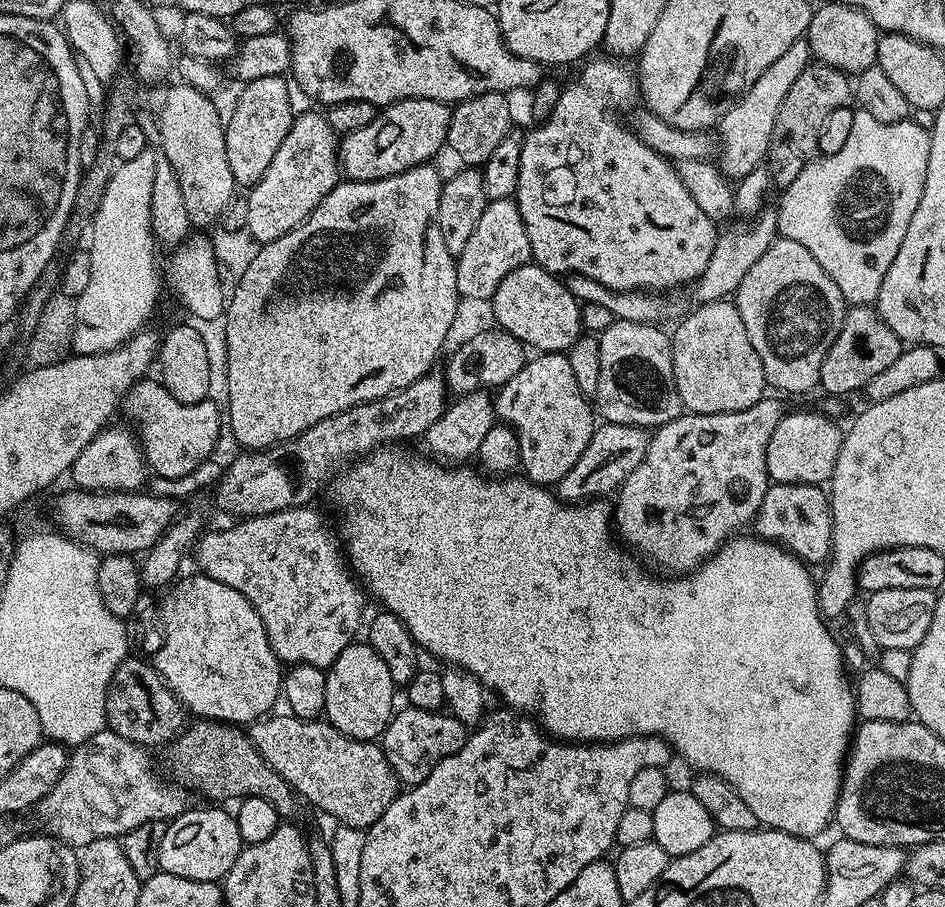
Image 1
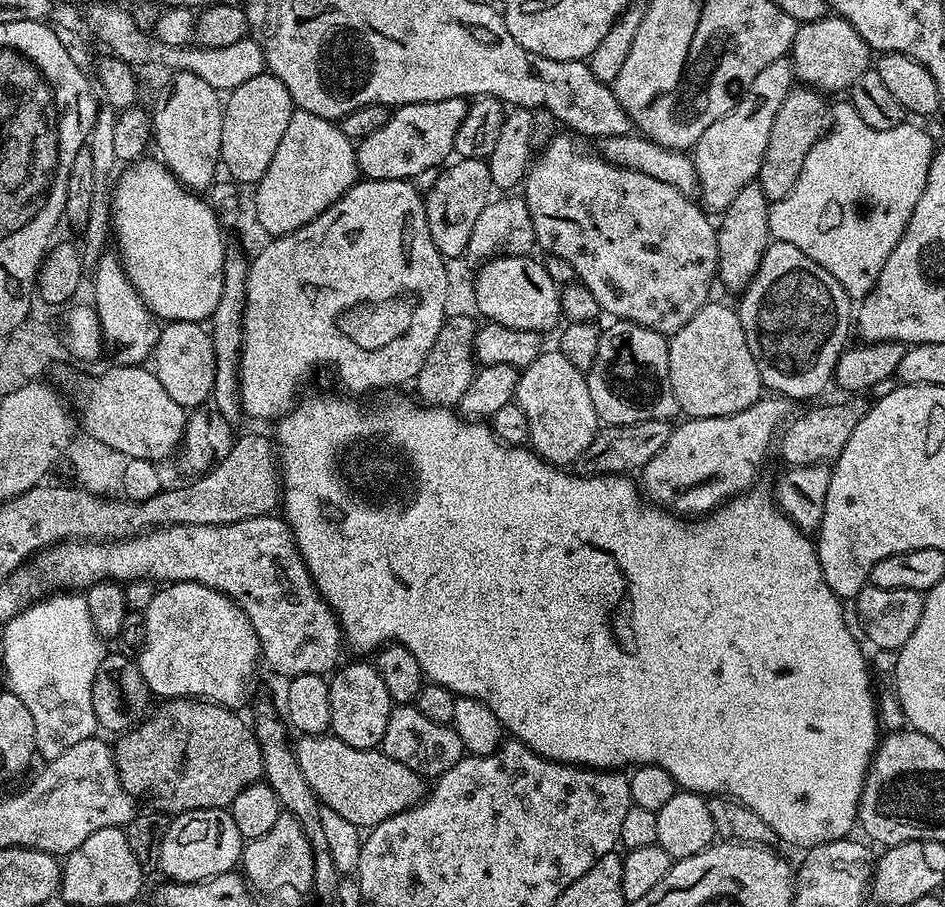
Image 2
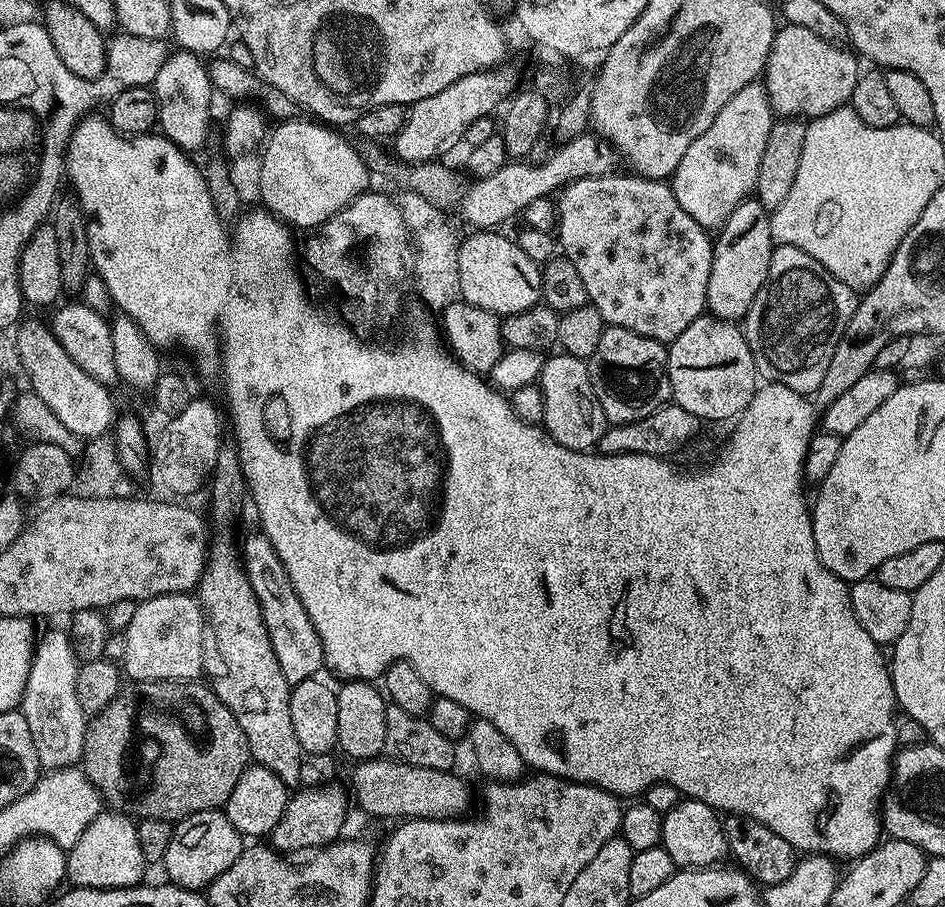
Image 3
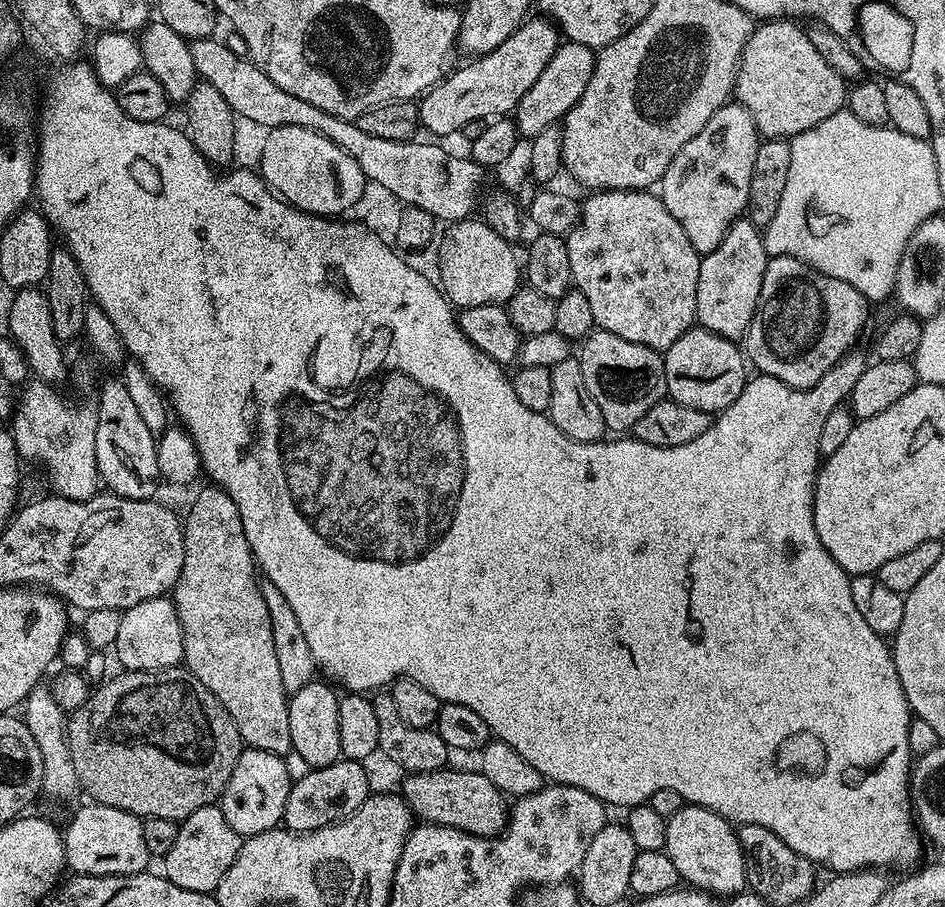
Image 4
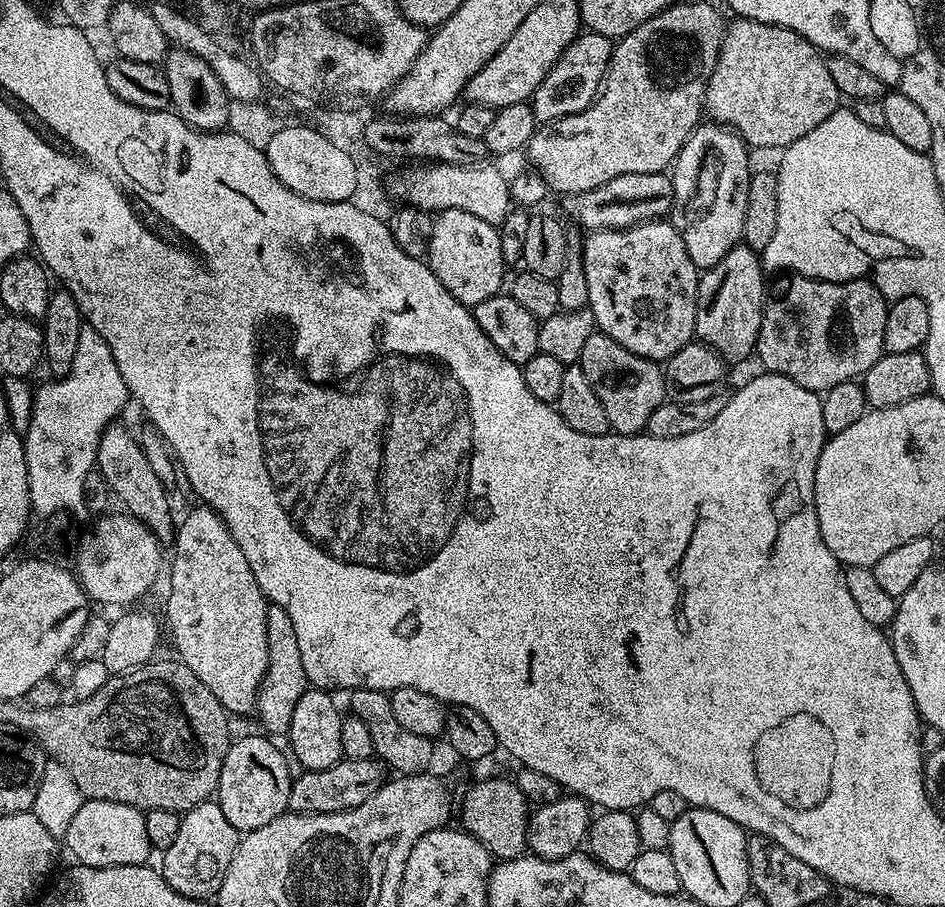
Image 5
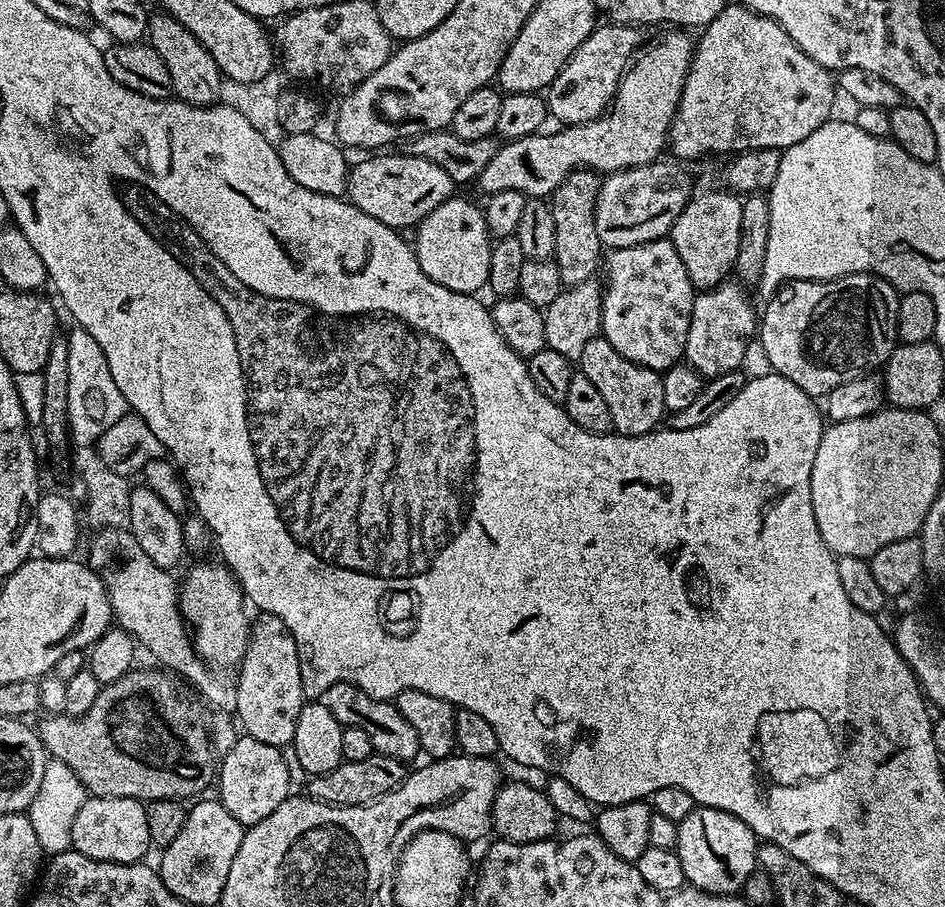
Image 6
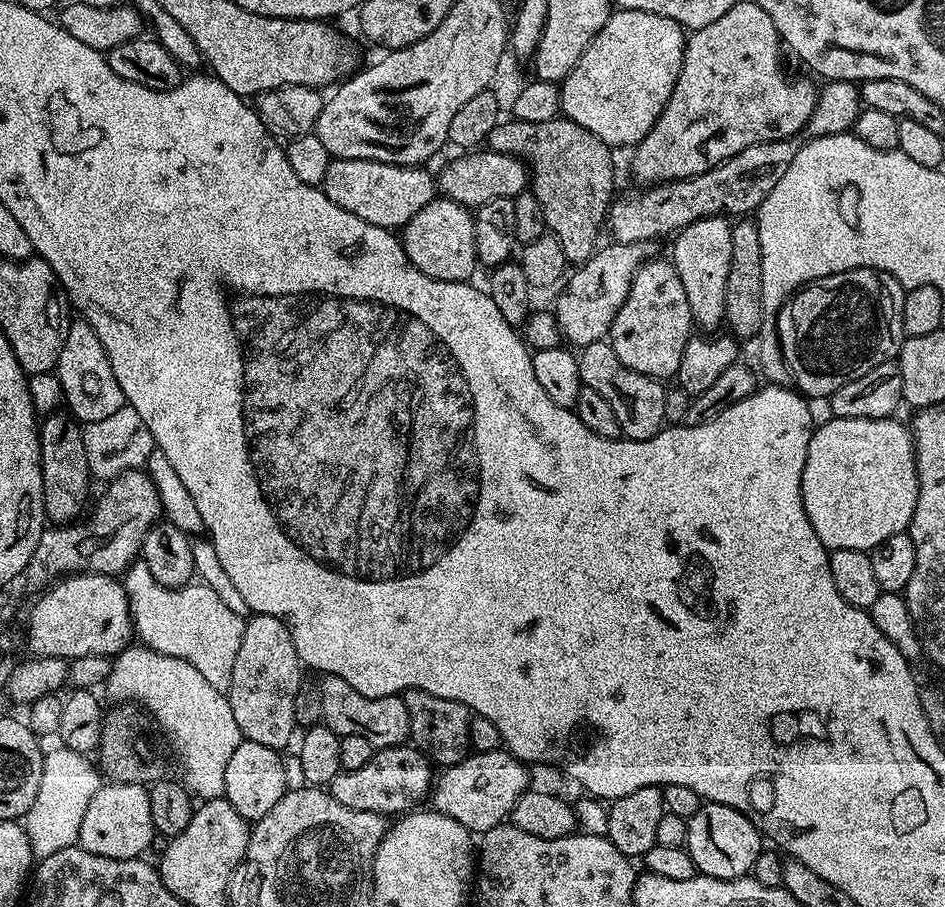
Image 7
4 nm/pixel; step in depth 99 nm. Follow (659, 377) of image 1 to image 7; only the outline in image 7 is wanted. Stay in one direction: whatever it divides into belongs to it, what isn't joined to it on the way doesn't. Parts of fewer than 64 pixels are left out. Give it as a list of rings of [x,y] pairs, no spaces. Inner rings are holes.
[[[607,339],[590,342],[590,346],[579,349],[578,370],[583,387],[594,390],[606,398],[606,403],[613,408],[618,417],[618,426],[621,433],[630,440],[649,440],[660,433],[665,427],[664,393],[665,385],[653,376],[638,374],[638,370],[630,370],[614,354],[611,343]]]

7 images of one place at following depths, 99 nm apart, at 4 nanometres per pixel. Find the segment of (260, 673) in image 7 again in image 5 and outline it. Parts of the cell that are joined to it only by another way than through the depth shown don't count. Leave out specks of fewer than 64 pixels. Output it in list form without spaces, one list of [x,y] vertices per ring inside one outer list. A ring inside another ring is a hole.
[[[269,604],[266,614],[266,646],[268,647],[268,669],[264,680],[260,683],[260,694],[256,697],[255,715],[260,716],[260,724],[265,733],[287,733],[290,718],[294,718],[294,706],[298,706],[298,698],[308,691],[310,685],[306,678],[306,670],[302,662],[302,654],[298,651],[298,637],[294,635],[294,622],[290,622],[290,614],[277,604]]]

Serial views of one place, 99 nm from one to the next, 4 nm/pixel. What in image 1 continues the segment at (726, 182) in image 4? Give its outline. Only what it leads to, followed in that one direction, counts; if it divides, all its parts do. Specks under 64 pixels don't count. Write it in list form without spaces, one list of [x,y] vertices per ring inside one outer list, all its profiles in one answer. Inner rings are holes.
[[[807,39],[794,42],[794,46],[789,46],[720,120],[718,167],[729,180],[733,182],[741,180],[746,174],[750,174],[750,170],[754,170],[754,166],[765,163],[770,146],[770,134],[774,134],[774,118],[778,118],[778,109],[782,106],[790,86],[794,86],[794,81],[798,79],[798,74],[806,70],[812,59],[813,54]]]

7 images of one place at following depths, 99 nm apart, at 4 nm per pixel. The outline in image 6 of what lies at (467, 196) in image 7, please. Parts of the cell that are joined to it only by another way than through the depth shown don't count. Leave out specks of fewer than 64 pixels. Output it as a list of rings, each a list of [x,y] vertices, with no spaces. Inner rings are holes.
[[[664,30],[657,40],[650,41],[648,45],[645,43],[635,53],[631,63],[625,67],[620,83],[616,86],[616,97],[612,99],[608,111],[603,116],[585,124],[557,127],[557,132],[552,132],[549,136],[537,134],[501,143],[494,158],[490,158],[486,170],[482,170],[478,187],[484,191],[484,194],[518,190],[529,198],[548,198],[571,172],[591,170],[597,174],[609,174],[659,161],[662,156],[660,151],[665,151],[668,131],[678,110],[678,102],[682,98],[686,74],[692,65],[694,40],[693,37],[688,36],[691,35],[684,30]]]

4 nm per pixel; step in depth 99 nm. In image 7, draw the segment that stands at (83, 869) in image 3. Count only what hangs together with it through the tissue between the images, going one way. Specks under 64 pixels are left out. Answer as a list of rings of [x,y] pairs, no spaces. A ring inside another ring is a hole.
[[[104,782],[98,794],[90,798],[90,806],[86,806],[78,844],[90,854],[98,854],[102,858],[134,860],[145,855],[144,851],[157,836],[154,818],[150,818],[148,788],[143,784]]]

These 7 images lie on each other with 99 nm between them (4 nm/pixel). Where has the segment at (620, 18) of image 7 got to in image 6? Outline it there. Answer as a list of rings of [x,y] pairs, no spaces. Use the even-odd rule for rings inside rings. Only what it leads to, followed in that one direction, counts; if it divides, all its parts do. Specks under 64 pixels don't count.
[[[611,22],[605,25],[605,28],[604,25],[595,28],[586,42],[582,42],[582,46],[574,50],[566,66],[562,66],[554,82],[546,89],[549,117],[553,121],[560,120],[556,122],[561,125],[585,124],[608,111],[612,99],[616,97],[616,86],[620,83],[624,69],[641,43],[640,36],[636,33],[639,31],[635,27],[617,26]]]

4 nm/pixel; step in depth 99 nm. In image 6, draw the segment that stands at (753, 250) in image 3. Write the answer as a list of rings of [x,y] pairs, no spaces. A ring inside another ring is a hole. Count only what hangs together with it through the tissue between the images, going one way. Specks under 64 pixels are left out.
[[[729,278],[713,288],[697,291],[694,310],[690,314],[690,334],[686,334],[684,360],[705,381],[718,378],[718,374],[730,374],[741,367],[744,355],[748,352],[748,343],[753,343],[758,332],[758,312],[752,309],[752,300],[747,296],[745,285]]]

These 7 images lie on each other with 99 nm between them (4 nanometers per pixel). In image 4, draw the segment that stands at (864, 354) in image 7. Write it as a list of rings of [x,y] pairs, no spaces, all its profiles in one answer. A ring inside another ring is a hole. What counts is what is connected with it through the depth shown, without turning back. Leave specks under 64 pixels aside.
[[[773,256],[766,266],[766,274],[762,278],[762,294],[748,327],[747,359],[757,373],[778,378],[791,388],[814,388],[846,353],[853,351],[855,344],[852,343],[859,338],[868,320],[868,308],[869,301],[858,290],[854,290],[854,286],[838,282],[838,278],[823,276],[818,270],[798,262],[798,258]]]

